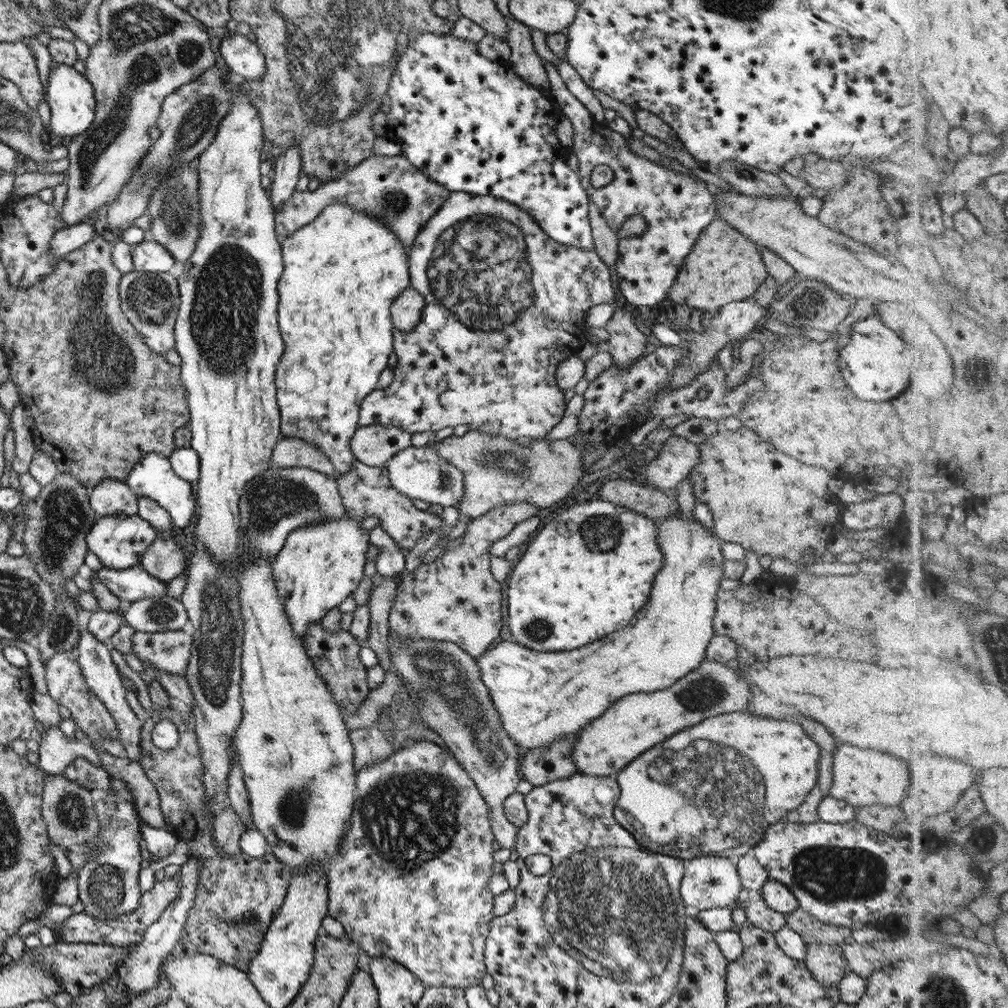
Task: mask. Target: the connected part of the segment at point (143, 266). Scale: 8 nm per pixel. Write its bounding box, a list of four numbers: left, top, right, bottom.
[130,240,174,273]

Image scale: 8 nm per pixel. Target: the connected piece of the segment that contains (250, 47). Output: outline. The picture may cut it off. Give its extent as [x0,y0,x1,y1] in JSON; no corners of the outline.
[218,33,265,81]

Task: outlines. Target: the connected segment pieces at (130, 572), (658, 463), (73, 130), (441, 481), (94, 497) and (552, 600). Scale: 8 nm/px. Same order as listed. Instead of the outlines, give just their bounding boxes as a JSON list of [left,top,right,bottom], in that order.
[[91,565,169,604],[638,435,700,491],[44,64,95,140],[385,445,463,507],[89,479,137,518],[507,498,662,652]]

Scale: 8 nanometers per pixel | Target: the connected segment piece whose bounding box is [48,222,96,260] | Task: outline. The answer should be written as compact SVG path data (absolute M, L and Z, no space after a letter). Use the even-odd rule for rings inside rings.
M79 223L58 230L50 240L48 253L56 260L69 254L72 250L81 248L94 237L93 225Z

